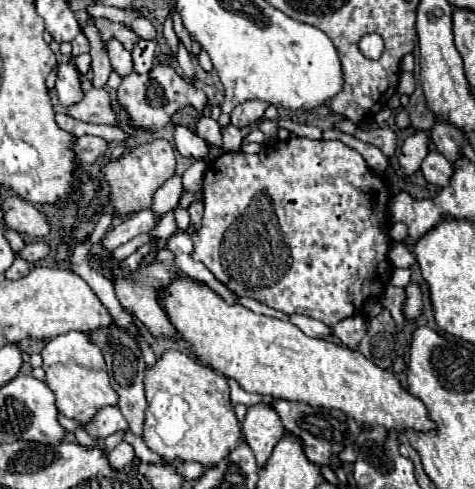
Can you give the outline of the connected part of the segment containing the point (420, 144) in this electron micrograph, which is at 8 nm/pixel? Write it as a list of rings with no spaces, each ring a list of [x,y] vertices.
[[[417,132],[417,134],[409,136],[409,138],[403,142],[401,154],[399,154],[399,166],[401,166],[401,170],[405,172],[405,176],[413,176],[413,174],[419,170],[423,158],[425,158],[427,152],[429,152],[429,144],[427,144],[427,142],[429,142],[429,140],[427,140],[425,132]]]

